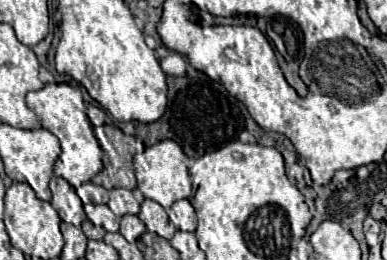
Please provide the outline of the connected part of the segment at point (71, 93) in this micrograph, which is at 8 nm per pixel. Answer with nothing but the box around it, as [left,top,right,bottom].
[26,84,102,188]

